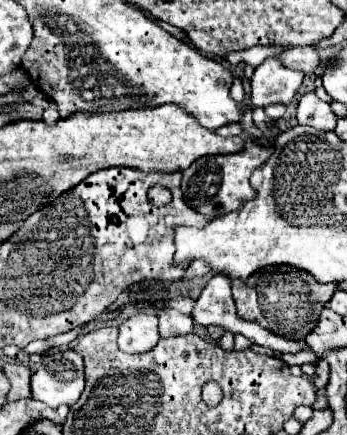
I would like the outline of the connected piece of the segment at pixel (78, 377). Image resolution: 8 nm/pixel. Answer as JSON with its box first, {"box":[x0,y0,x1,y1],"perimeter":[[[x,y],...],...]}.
{"box":[32,350,84,408],"perimeter":[[[74,350],[44,354],[40,366],[32,374],[32,398],[58,408],[60,404],[72,406],[84,390],[84,364],[82,356]]]}

